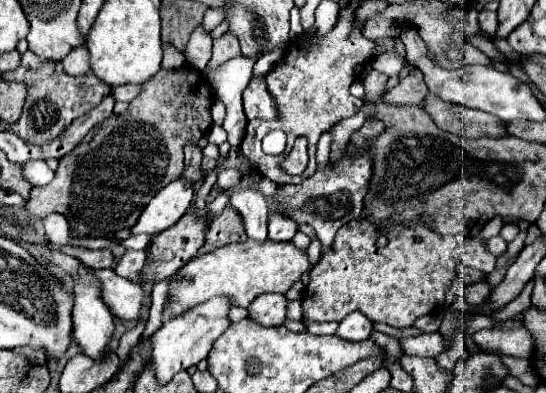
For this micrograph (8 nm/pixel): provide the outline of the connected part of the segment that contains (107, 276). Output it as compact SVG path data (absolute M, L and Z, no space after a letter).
M111 268L89 270L91 276L101 284L103 302L123 320L139 320L139 310L143 304L143 290L139 284L133 284L117 276Z

